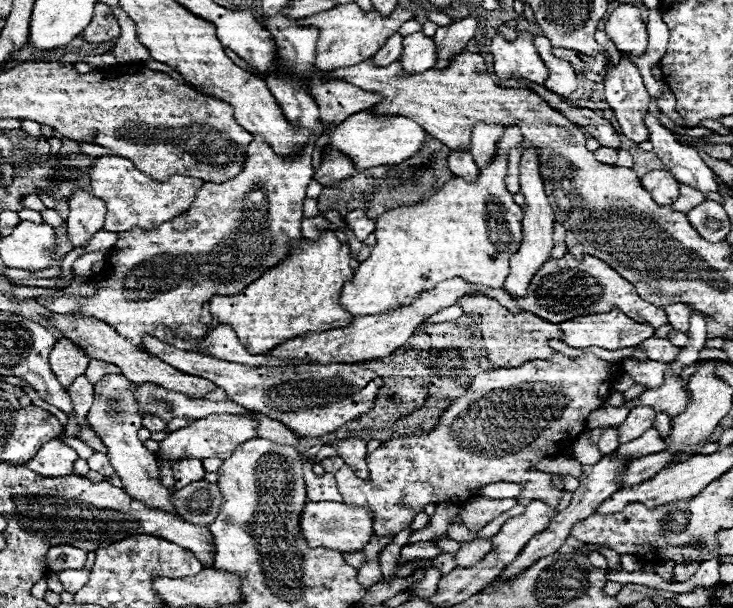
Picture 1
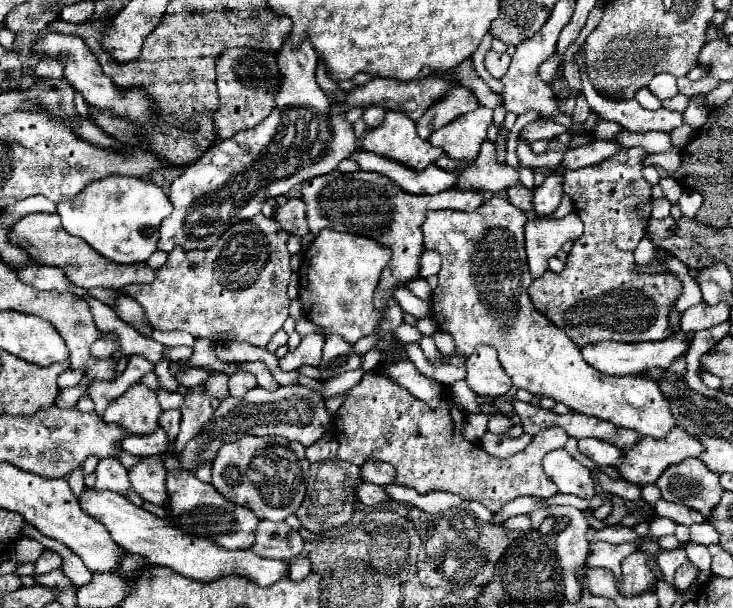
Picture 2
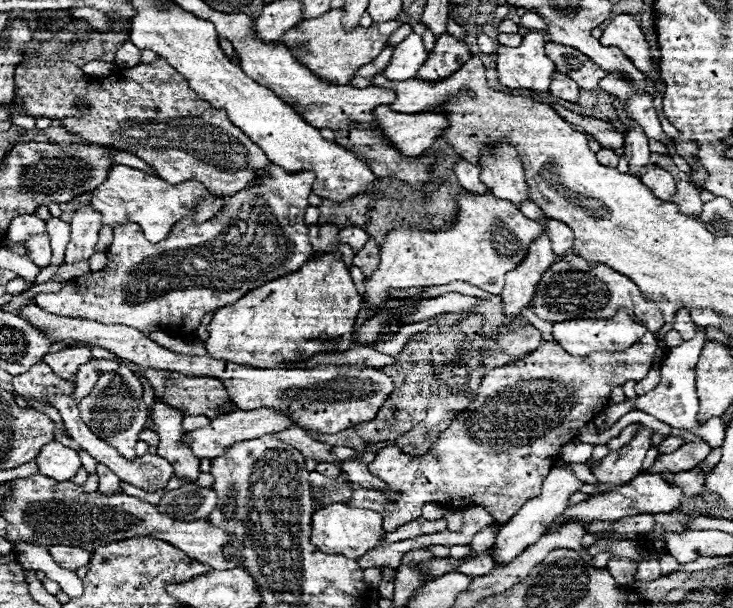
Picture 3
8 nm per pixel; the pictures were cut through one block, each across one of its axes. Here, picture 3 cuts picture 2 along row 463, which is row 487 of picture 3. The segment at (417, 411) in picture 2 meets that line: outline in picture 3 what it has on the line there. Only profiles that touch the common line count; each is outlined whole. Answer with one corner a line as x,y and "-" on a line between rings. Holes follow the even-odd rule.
646,332
642,340
632,344
624,352
592,352
588,356
570,356
558,344
546,342
538,352
524,356
506,366
498,366
482,376
476,398
468,404
464,412
460,412
450,426
438,436
432,444
430,452
422,456
404,454
398,446
382,448
374,462
370,464
370,472
388,484
388,490
394,494
394,500
388,500
388,492
384,490
366,490
360,484
350,482
346,474
340,472
340,478
352,486
352,498
346,500
346,506
352,508
368,508
384,514
382,528
386,532
394,532
396,528
416,520
422,514
422,506
428,502
436,502
450,508
466,508
472,504
482,504
496,522
506,524
518,508
540,494
542,480
548,476
550,468
560,454
560,448
572,442
580,428
588,424
606,404
612,388
622,386
628,380
646,378
652,368
652,358
656,352
656,336

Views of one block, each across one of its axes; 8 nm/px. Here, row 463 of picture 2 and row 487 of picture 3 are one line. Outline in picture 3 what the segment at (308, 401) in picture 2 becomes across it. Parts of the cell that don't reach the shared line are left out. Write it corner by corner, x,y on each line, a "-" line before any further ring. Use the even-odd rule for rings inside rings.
184,484
172,492
166,492
158,504
160,512
174,520
194,522
206,520
216,508
216,492
212,488
200,488
198,484

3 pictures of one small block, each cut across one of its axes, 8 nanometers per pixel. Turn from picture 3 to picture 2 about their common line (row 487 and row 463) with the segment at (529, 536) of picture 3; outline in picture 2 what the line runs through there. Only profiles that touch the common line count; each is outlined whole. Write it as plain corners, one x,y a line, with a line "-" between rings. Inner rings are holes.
564,448
546,454
542,466
546,476
558,486
558,492
574,494
584,500
596,496
596,486
590,470
584,468
578,460
574,460

